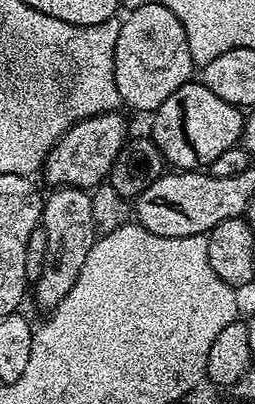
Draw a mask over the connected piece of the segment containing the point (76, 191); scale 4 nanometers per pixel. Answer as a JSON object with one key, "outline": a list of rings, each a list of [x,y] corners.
{"outline":[[[60,187],[52,192],[55,193],[42,201],[41,230],[47,239],[47,256],[37,269],[39,277],[33,280],[35,300],[46,310],[54,310],[65,294],[73,290],[73,282],[77,282],[77,274],[81,274],[81,266],[85,266],[85,258],[89,258],[89,250],[97,239],[91,192],[81,188]]]}

